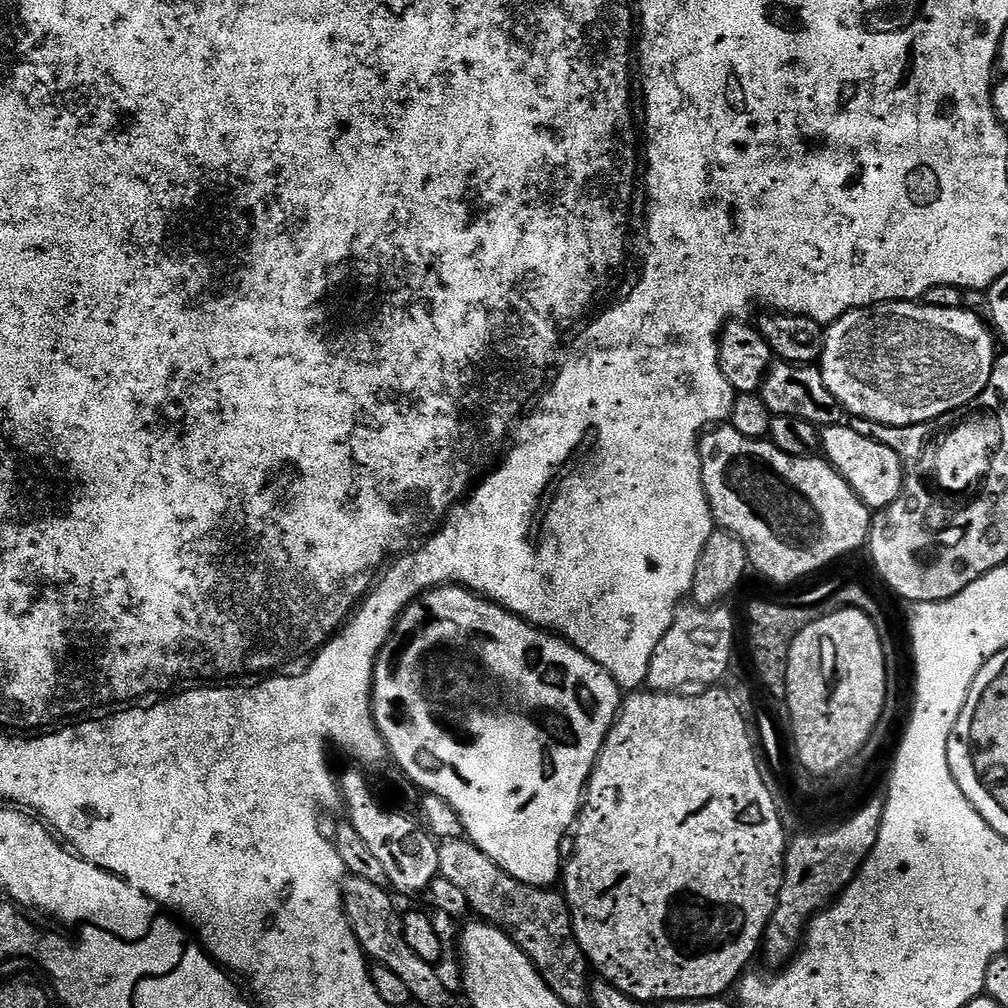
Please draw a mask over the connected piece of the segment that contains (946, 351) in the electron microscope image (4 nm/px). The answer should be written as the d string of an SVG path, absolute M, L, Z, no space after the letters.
M893 302L855 308L827 325L818 367L830 394L838 398L849 417L861 416L892 428L925 424L928 420L966 407L982 394L982 390L986 390L998 352L992 349L993 333L986 324L984 329L980 318L963 306L930 308L923 302Z

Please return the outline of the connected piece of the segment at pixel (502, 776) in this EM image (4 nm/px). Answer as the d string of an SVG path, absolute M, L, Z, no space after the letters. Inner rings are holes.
M445 586L442 588L429 588L427 592L416 597L413 604L409 604L400 614L399 620L396 622L395 628L392 630L392 637L384 644L384 649L378 654L376 665L374 666L374 674L372 675L372 717L376 720L378 730L382 734L384 744L388 747L388 756L394 761L394 764L402 769L405 774L413 781L413 783L423 790L427 795L437 796L446 802L450 802L450 806L454 806L454 810L458 814L458 818L464 827L464 836L472 841L474 846L478 846L478 850L482 850L482 854L486 854L495 862L502 870L506 870L506 874L510 874L514 878L518 878L518 882L526 882L530 886L538 886L539 888L551 888L561 879L562 876L562 856L560 860L560 843L564 840L564 835L569 835L570 829L575 825L582 807L584 793L588 787L588 779L592 776L592 768L596 764L596 760L600 757L600 751L604 745L604 739L608 736L608 731L612 729L612 725L616 723L616 718L622 703L622 689L614 682L614 678L606 670L602 670L602 666L598 666L586 654L582 654L574 645L569 644L567 640L543 629L537 628L536 625L528 623L520 616L515 616L512 612L500 604L494 604L491 600L485 600L483 596L478 596L463 586Z

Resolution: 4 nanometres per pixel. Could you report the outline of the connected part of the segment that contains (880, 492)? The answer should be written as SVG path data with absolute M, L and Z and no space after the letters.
M841 422L825 428L820 433L820 447L829 464L846 478L846 482L858 494L858 498L870 510L887 510L902 495L904 490L904 467L900 456L890 446L878 442L874 438L866 438L866 434L858 434L847 423Z

